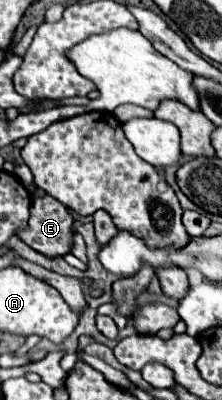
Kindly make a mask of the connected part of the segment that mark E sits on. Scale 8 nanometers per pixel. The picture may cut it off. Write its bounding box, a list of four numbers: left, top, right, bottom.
[18,196,72,256]

